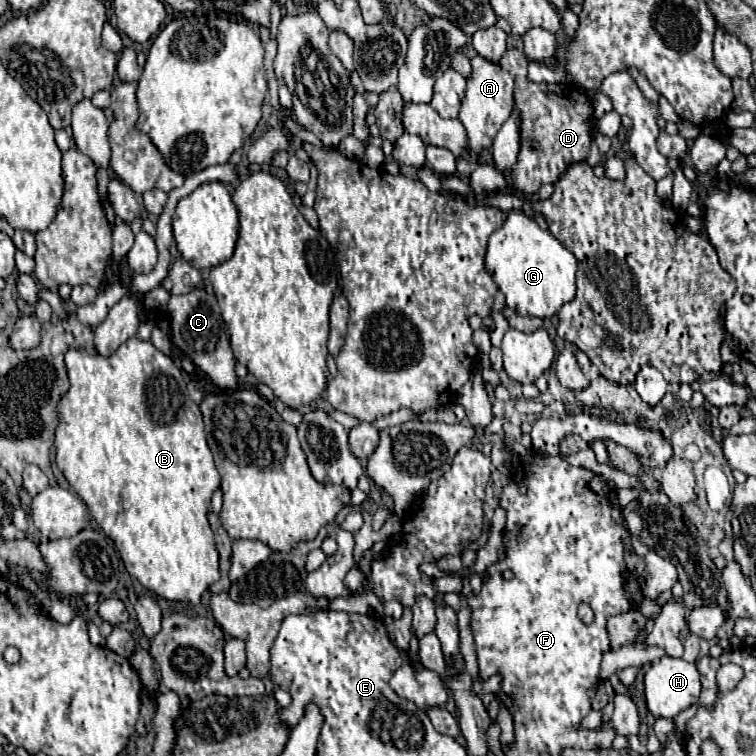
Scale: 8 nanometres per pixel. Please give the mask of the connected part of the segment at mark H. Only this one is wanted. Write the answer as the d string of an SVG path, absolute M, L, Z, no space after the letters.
M665 655L657 663L653 663L645 673L647 707L655 717L675 717L679 711L695 705L699 701L699 693L701 693L699 671L695 663L689 663L685 659L675 659Z

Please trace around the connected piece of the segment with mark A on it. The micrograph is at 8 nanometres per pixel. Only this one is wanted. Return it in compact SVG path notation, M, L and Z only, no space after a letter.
M481 55L473 57L473 73L467 79L467 91L465 97L461 101L461 113L459 113L459 121L465 125L467 135L469 135L469 143L471 143L471 153L467 153L463 159L457 161L457 173L467 179L471 175L471 171L475 171L477 163L473 161L473 155L479 149L489 149L491 147L491 139L495 137L495 133L499 131L499 127L511 117L513 111L513 79L511 75L507 75L507 71L503 71L497 63L487 61Z

